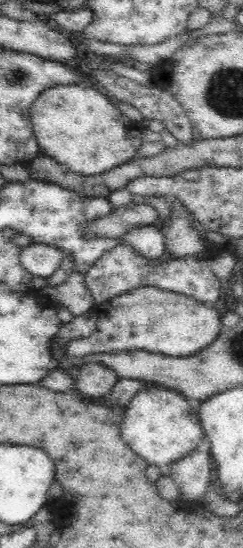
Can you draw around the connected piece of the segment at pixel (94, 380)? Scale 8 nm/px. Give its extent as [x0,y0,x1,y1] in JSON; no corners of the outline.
[74,363,119,398]

